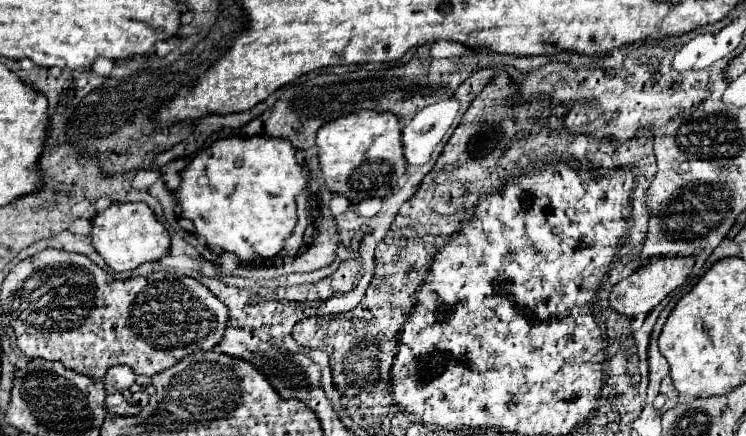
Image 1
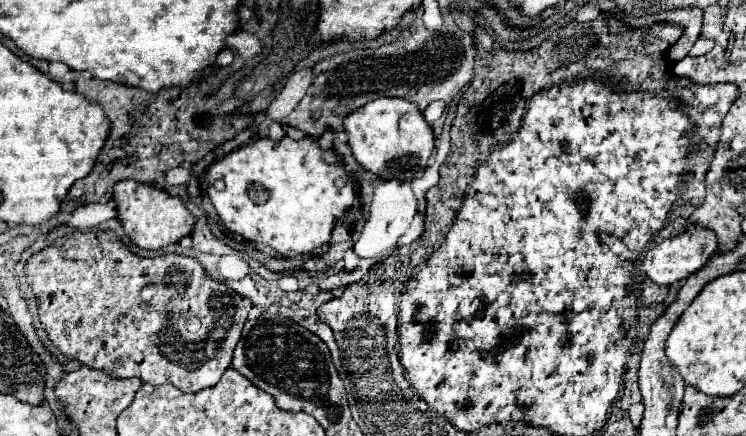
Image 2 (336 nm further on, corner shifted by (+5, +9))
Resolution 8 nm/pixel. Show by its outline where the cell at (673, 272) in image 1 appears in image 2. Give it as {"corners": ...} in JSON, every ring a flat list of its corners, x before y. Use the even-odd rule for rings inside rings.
{"corners":[[692,227,692,229,686,229,684,233,680,233,676,237,664,239,660,245,652,247,646,253,646,257,642,259,640,271,646,273,648,279,656,285,672,285,672,283,686,279,694,271,698,271,716,249,718,249,718,241,716,241,716,235,710,229]]}

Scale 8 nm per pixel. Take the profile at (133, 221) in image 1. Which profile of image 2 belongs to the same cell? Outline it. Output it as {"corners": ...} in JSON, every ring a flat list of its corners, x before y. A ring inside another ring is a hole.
{"corners":[[126,179,126,181,120,181,114,185,112,199,116,203,118,221,122,223,130,243,138,249,156,251,170,243,178,243,182,237,186,237,192,231,194,217,188,213,188,209,184,207,184,203,178,197,168,195,164,189]]}

